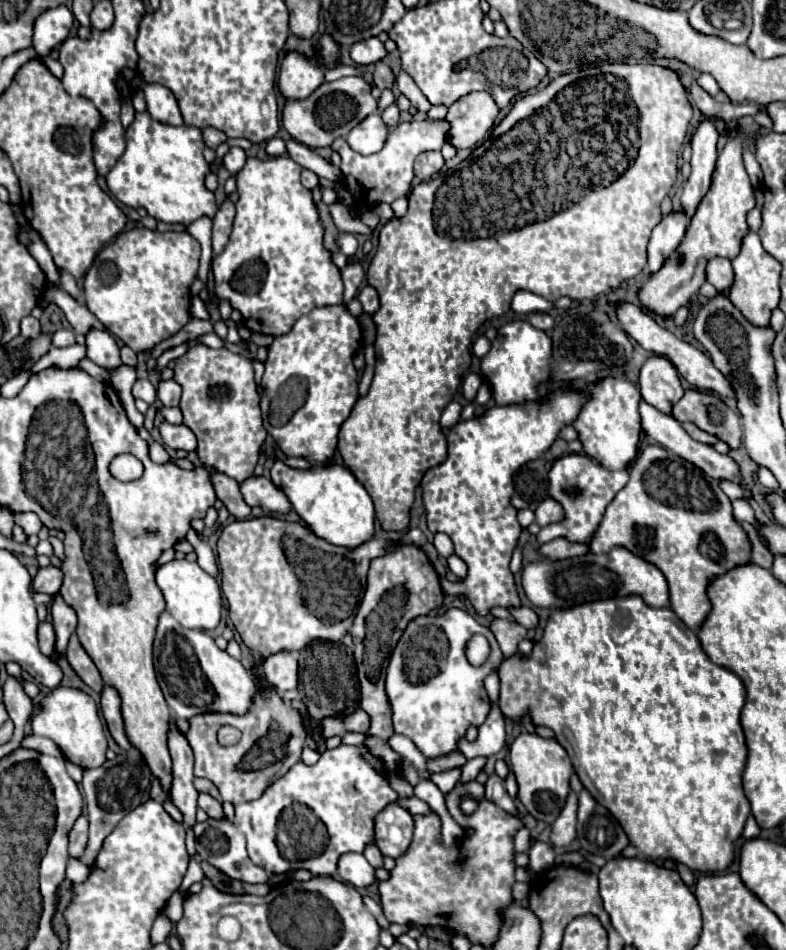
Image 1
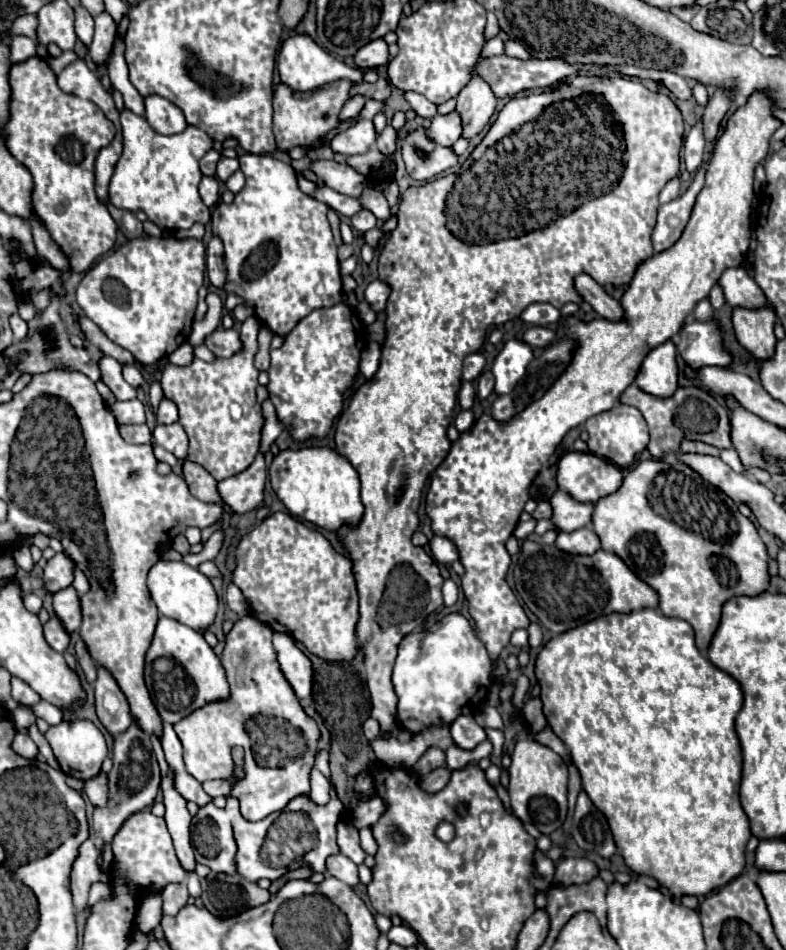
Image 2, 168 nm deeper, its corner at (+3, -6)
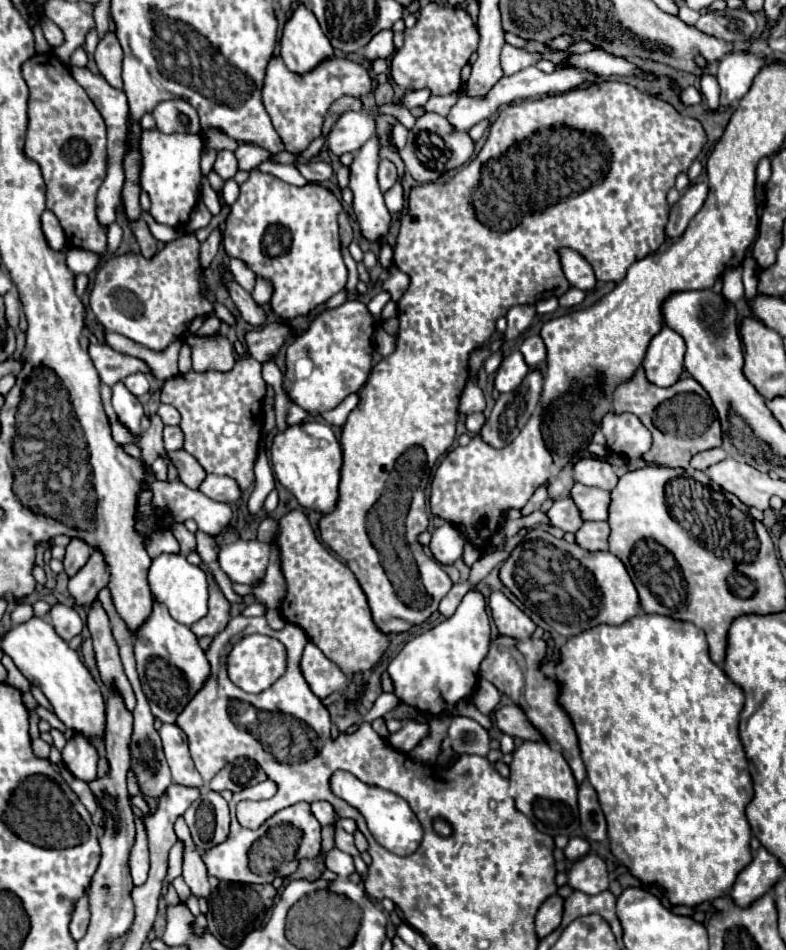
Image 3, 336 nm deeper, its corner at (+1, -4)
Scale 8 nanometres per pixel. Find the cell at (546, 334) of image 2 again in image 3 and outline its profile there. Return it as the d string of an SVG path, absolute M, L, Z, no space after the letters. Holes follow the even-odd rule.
M540 335L526 337L524 343L522 343L522 347L520 347L520 351L522 351L528 367L532 367L532 369L540 367L544 363L544 359L546 359L546 345L544 345L544 341L542 341Z

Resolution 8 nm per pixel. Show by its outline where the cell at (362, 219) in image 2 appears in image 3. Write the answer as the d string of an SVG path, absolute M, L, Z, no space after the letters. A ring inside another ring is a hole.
M372 137L354 155L352 165L348 167L350 169L350 189L354 193L354 213L356 213L356 219L360 223L362 235L366 239L370 239L370 241L380 241L386 235L388 225L390 225L390 213L388 213L388 209L384 205L382 191L378 189L378 181L376 181L376 171L378 171L378 145L380 145L380 139L378 137Z

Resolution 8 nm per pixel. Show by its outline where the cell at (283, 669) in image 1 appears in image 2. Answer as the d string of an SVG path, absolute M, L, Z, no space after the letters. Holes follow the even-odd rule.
M274 633L274 649L278 653L278 663L282 667L282 673L286 675L288 683L296 691L298 697L310 697L312 695L312 679L314 679L314 667L312 661L296 647L294 639L286 633Z

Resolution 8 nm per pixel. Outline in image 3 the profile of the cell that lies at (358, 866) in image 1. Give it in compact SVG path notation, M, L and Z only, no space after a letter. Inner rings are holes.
M332 849L328 855L326 855L326 869L334 871L338 877L350 877L356 869L354 869L354 863L352 863L352 857L340 849Z

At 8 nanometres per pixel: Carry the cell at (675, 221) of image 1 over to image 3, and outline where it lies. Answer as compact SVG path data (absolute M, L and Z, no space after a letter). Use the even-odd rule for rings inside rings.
M702 181L692 183L688 187L688 191L680 197L680 201L674 203L670 209L670 219L666 223L666 239L674 239L674 237L680 237L684 233L690 219L704 205L706 195L708 195L708 185Z

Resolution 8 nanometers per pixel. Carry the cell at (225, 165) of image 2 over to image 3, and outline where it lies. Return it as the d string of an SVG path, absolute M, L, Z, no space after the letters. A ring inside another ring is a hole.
M218 151L218 157L216 157L216 163L214 163L214 171L226 181L226 179L232 179L234 173L238 171L238 161L234 157L232 151Z

